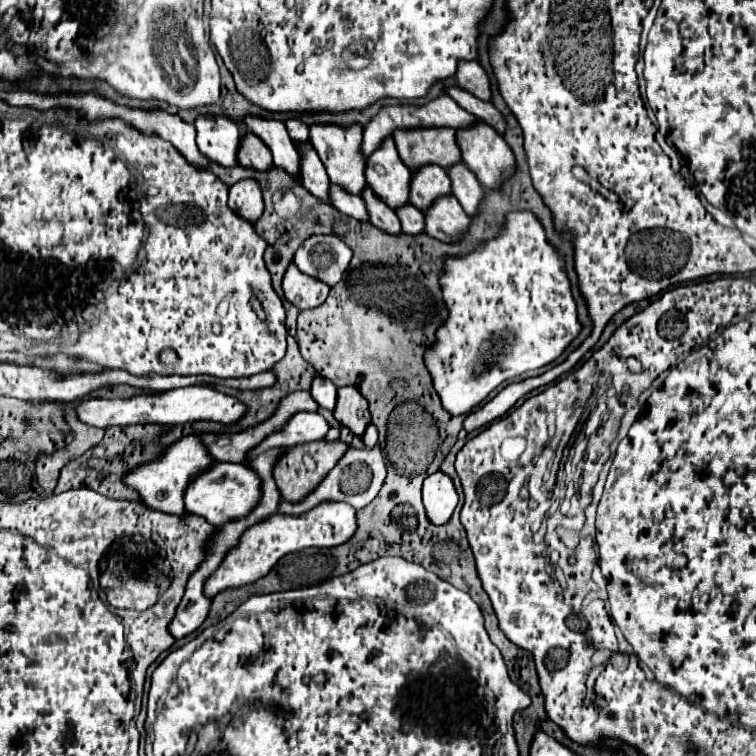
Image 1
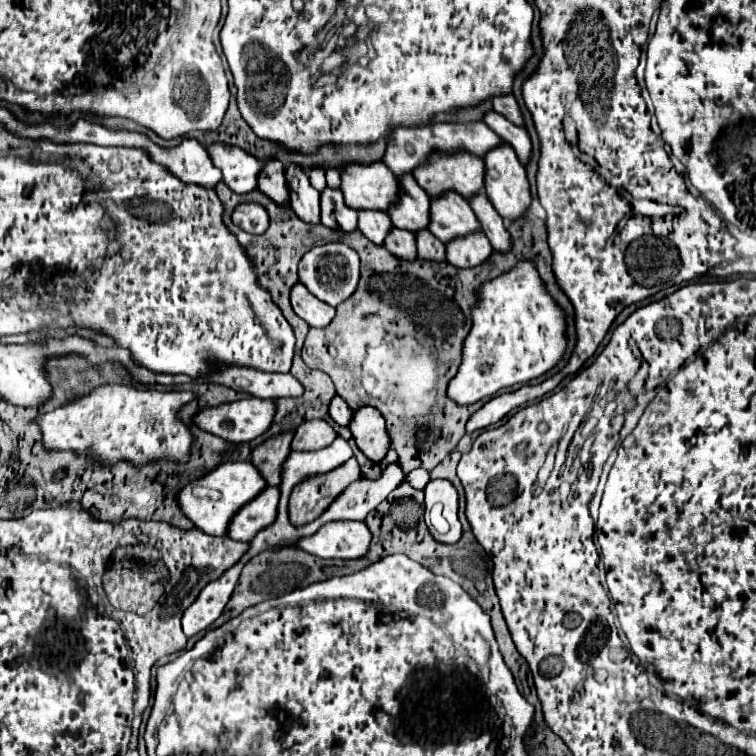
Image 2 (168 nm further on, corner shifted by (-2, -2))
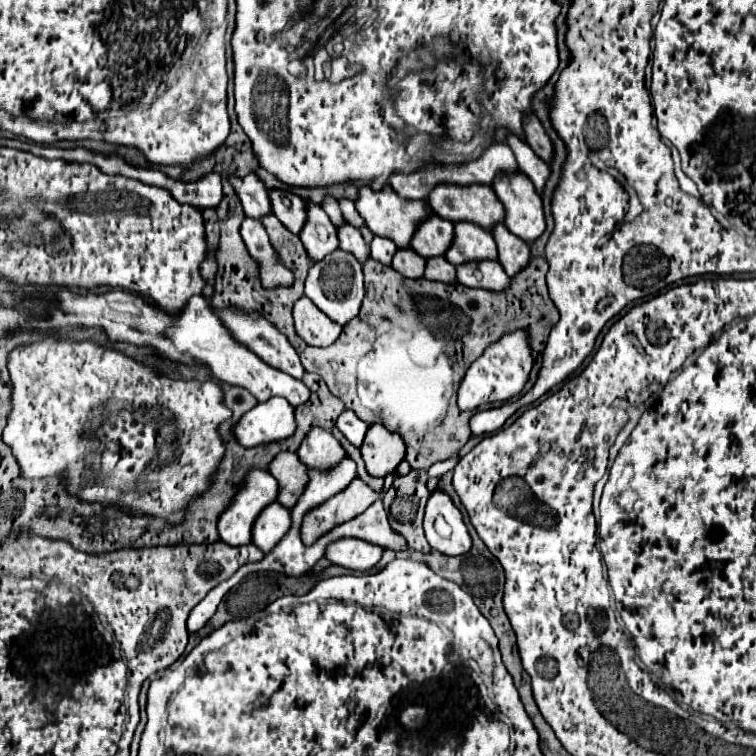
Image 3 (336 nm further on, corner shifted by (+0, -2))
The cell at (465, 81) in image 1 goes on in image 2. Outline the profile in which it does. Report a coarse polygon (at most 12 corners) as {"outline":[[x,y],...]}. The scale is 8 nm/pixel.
{"outline":[[514,95],[490,97],[496,113],[524,125]]}

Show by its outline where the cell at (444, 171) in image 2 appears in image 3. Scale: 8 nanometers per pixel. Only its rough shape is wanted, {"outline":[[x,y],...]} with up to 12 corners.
{"outline":[[488,185],[434,187],[428,203],[452,223],[492,231],[506,217]]}

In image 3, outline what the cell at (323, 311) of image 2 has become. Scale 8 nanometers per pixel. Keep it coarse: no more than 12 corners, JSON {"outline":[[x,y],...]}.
{"outline":[[308,297],[294,305],[296,333],[312,347],[328,347],[342,327]]}

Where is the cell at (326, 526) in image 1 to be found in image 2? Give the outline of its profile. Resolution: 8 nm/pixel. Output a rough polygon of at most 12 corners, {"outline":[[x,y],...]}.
{"outline":[[334,521],[296,543],[322,559],[366,555],[370,531]]}

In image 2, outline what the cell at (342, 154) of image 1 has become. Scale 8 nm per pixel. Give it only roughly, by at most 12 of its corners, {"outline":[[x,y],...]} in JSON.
{"outline":[[382,161],[342,167],[352,209],[386,211],[398,181]]}

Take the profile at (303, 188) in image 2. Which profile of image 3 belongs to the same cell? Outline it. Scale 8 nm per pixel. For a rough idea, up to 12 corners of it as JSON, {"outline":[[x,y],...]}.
{"outline":[[308,201],[300,233],[308,259],[318,263],[338,249],[336,227],[322,207]]}

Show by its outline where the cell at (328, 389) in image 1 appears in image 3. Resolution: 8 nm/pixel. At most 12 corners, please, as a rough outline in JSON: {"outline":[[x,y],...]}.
{"outline":[[346,409],[336,427],[360,449],[368,423]]}

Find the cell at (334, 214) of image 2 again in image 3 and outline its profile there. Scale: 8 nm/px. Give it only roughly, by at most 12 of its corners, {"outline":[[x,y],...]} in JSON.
{"outline":[[346,223],[338,229],[340,249],[360,263],[370,259],[370,247],[360,231]]}

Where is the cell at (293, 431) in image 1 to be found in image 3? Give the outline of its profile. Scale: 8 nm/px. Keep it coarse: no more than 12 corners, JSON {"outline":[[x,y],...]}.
{"outline":[[316,427],[298,457],[310,469],[328,471],[346,457],[330,431]]}

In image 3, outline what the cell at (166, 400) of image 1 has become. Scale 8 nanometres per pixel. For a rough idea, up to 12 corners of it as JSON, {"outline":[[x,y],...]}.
{"outline":[[284,397],[258,403],[234,427],[244,447],[284,441],[294,407]]}

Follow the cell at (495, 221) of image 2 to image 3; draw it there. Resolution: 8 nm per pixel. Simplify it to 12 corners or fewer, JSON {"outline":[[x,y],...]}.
{"outline":[[504,225],[494,231],[498,261],[518,275],[530,261],[530,247]]}

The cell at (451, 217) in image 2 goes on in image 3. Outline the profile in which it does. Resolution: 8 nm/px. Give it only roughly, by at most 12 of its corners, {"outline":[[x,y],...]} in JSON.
{"outline":[[454,223],[446,259],[498,259],[494,237],[474,223]]}

